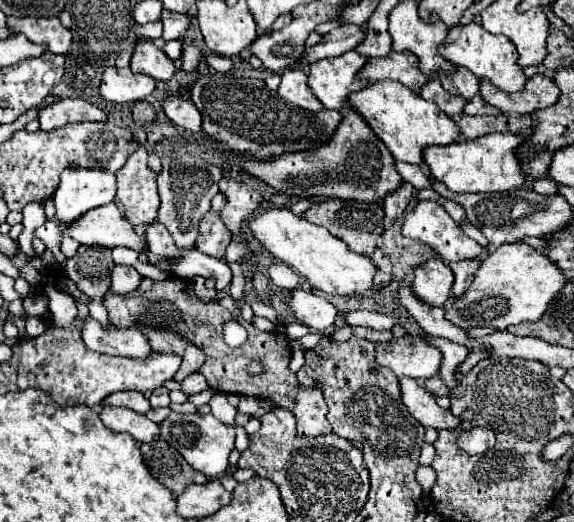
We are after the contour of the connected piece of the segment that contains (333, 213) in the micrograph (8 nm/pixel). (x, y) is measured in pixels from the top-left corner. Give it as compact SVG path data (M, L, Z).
M330 200L330 202L318 202L306 212L306 220L324 226L330 234L344 240L352 252L372 256L374 248L378 246L380 234L384 230L384 208L380 202L356 202L356 200Z

